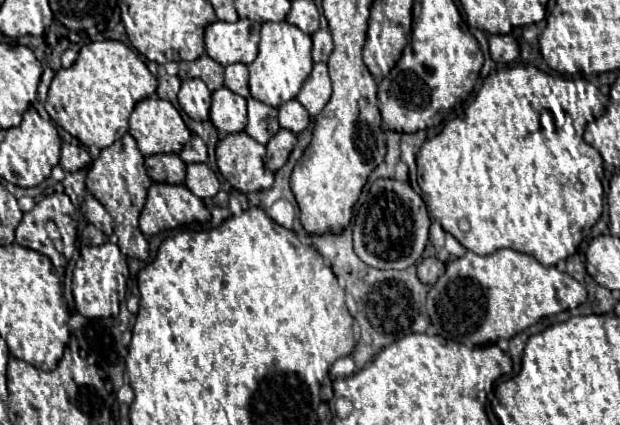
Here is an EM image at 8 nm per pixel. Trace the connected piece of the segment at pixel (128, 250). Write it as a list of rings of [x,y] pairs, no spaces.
[[[129,133],[123,135],[123,139],[115,141],[111,147],[101,151],[99,159],[95,159],[89,167],[85,185],[87,191],[97,201],[101,201],[101,205],[105,205],[105,209],[111,213],[114,234],[121,253],[125,257],[135,257],[145,261],[149,257],[149,243],[139,231],[139,215],[147,199],[147,189],[151,187],[151,179],[145,169],[145,157],[137,149],[137,143]]]

